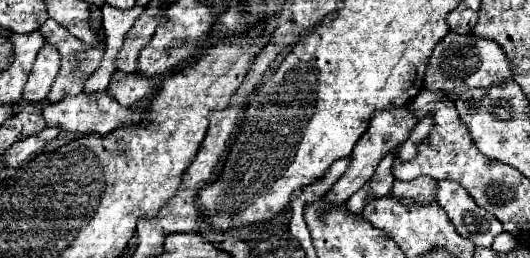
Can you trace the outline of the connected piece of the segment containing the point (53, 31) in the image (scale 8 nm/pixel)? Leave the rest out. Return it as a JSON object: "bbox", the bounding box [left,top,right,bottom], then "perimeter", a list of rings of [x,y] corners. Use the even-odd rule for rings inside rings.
{"bbox":[40,18,106,104],"perimeter":[[[48,18],[48,20],[40,26],[40,34],[44,36],[46,44],[54,44],[56,50],[60,50],[60,62],[62,62],[60,72],[58,72],[58,76],[56,76],[56,80],[54,80],[54,84],[52,84],[48,96],[46,96],[46,104],[54,104],[54,102],[62,100],[62,98],[68,96],[68,94],[78,94],[78,92],[82,92],[82,90],[84,90],[84,82],[90,78],[90,74],[96,72],[96,68],[98,68],[100,62],[102,62],[102,56],[104,56],[104,50],[106,50],[106,42],[100,40],[100,42],[96,42],[94,46],[86,46],[86,42],[74,38],[66,28],[62,28],[60,24],[56,24],[52,18]]]}

